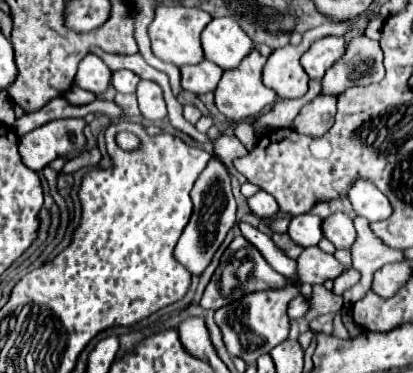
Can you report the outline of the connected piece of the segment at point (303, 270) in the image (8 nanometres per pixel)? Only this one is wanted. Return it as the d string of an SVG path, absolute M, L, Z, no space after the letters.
M318 246L306 248L298 256L298 276L300 276L300 282L324 284L326 280L338 278L346 270L348 270L348 266L340 264L334 258L334 254L322 252Z

